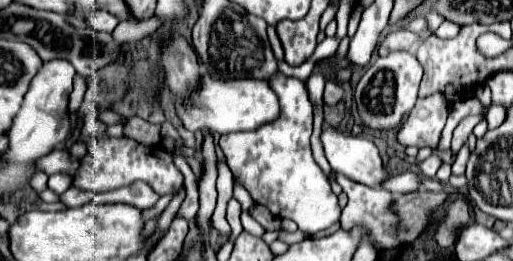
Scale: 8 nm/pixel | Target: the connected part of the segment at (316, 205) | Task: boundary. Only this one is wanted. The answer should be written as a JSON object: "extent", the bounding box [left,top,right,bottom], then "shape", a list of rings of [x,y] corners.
{"extent":[218,73,340,235],"shape":[[[278,73],[278,77],[270,79],[270,85],[274,85],[282,101],[282,117],[256,131],[224,133],[218,145],[226,155],[228,167],[248,189],[254,203],[266,205],[276,217],[296,221],[298,229],[312,235],[328,229],[340,219],[338,197],[332,193],[328,177],[310,151],[314,118],[312,103],[308,101],[306,85],[300,79]]]}

